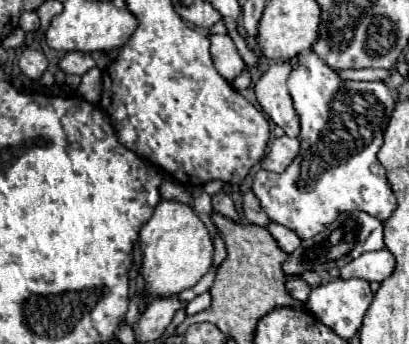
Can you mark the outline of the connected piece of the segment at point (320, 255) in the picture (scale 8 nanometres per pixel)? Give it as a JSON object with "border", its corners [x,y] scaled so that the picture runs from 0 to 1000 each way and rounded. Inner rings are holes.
{"border":[[[844,616],[819,645],[809,645],[809,657],[800,657],[785,680],[765,686],[760,698],[741,698],[731,727],[721,727],[721,738],[707,738],[707,756],[692,767],[692,785],[702,797],[741,797],[746,785],[790,791],[819,773],[839,779],[873,744],[907,733],[907,727],[932,727],[936,715],[941,715],[936,651],[922,634],[902,628],[897,616]]]}

